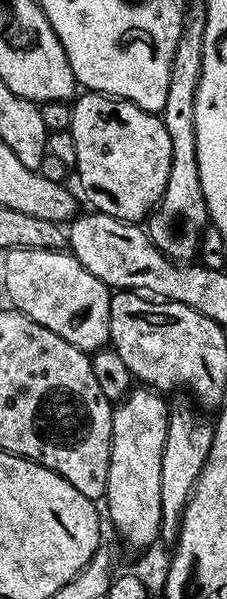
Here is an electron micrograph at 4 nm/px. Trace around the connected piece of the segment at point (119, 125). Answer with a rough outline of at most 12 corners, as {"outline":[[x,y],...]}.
{"outline":[[84,92],[74,173],[93,211],[139,223],[170,180],[163,117]]}

